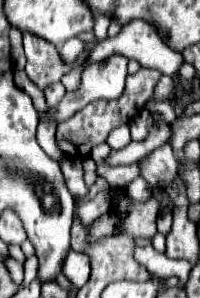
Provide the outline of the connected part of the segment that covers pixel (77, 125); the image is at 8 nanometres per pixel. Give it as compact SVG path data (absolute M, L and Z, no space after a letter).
M141 68L137 74L133 76L127 76L127 86L121 94L121 98L117 100L97 100L97 102L89 102L83 110L79 110L73 118L61 122L57 126L57 146L61 148L63 154L69 154L69 156L81 156L81 158L87 158L91 148L105 142L105 138L109 136L109 132L115 128L115 126L121 126L121 124L129 124L131 118L145 108L147 100L153 96L153 88L155 84L159 82L161 78L161 72L157 70L147 70L147 68Z

